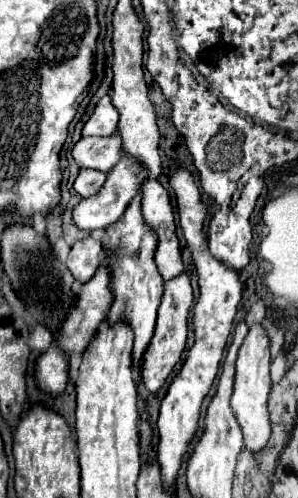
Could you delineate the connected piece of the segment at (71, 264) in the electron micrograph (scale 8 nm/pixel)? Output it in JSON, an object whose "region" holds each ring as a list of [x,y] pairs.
{"region":[[[87,237],[87,239],[81,239],[77,241],[71,251],[69,251],[69,257],[67,257],[67,269],[73,273],[73,277],[81,283],[87,283],[97,265],[99,265],[99,257],[101,257],[101,241],[95,241],[93,237]]]}

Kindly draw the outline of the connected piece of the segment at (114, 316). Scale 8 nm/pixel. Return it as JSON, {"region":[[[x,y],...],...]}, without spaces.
{"region":[[[141,195],[133,197],[129,203],[125,215],[107,227],[107,237],[103,245],[115,253],[115,263],[111,265],[111,285],[115,293],[115,301],[111,305],[111,311],[107,313],[107,323],[125,323],[131,327],[135,339],[133,339],[133,367],[137,373],[141,373],[141,361],[143,361],[143,349],[151,343],[153,329],[155,329],[155,317],[157,317],[157,307],[161,303],[163,295],[163,277],[159,275],[155,263],[153,263],[153,251],[155,251],[155,235],[147,227],[141,215]]]}

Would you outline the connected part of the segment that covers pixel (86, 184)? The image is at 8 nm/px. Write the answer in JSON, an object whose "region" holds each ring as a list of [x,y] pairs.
{"region":[[[81,169],[73,187],[81,197],[91,197],[105,181],[105,173],[95,173],[95,169]]]}

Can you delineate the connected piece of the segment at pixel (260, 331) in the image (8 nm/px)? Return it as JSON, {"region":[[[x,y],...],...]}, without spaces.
{"region":[[[251,327],[237,359],[237,373],[235,373],[235,387],[231,397],[231,409],[235,413],[235,419],[243,433],[243,445],[253,455],[259,455],[271,435],[271,423],[269,423],[269,411],[267,411],[267,397],[271,391],[269,381],[269,339],[265,335],[263,327]]]}

